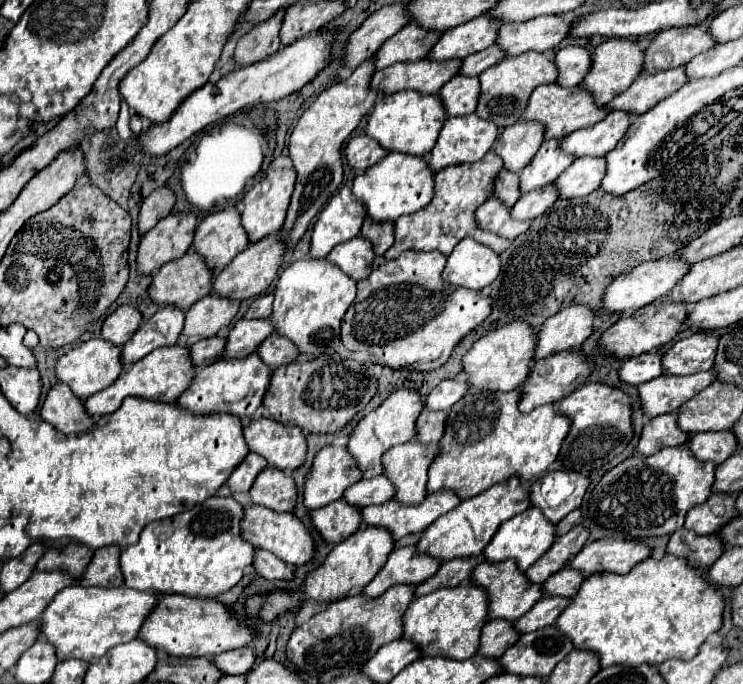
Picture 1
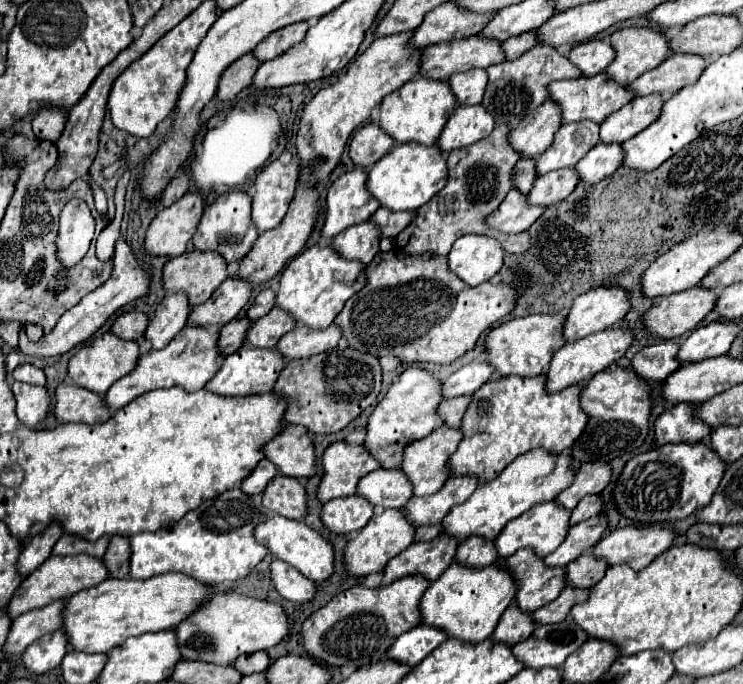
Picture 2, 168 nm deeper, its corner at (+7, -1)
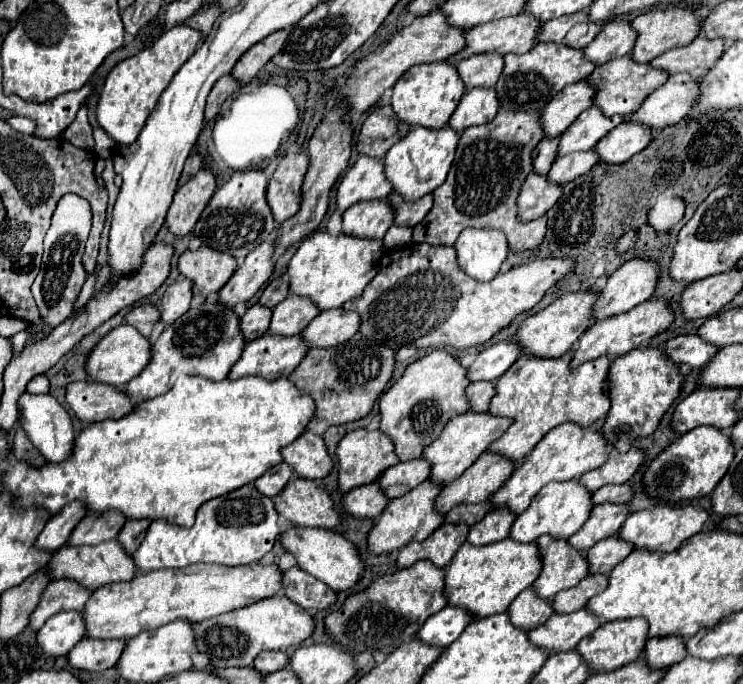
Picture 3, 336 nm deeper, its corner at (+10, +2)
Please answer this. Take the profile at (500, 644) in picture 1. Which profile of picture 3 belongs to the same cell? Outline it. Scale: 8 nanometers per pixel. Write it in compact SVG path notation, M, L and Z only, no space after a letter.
M532 588L520 592L520 596L516 596L516 600L508 606L510 622L526 632L542 626L550 618L550 614L552 614L550 602L538 598Z

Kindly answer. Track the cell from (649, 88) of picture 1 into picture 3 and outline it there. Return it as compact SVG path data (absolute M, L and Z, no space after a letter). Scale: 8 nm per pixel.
M696 36L696 40L688 46L664 52L656 60L652 60L650 66L668 72L668 76L686 72L692 78L702 78L716 64L722 52L724 40L704 40L702 36Z

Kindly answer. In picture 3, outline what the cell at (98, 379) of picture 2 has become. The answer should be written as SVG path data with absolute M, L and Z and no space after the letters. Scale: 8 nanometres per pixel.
M122 324L114 330L110 330L88 354L86 358L86 374L94 380L94 382L104 382L108 386L116 386L116 388L122 388L128 380L132 380L134 376L138 376L144 366L148 364L150 360L150 342L140 334L136 332L136 328L128 326L128 324Z

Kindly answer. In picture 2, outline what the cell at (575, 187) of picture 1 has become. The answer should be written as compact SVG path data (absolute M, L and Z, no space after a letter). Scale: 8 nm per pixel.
M597 143L583 159L577 163L581 181L595 185L597 181L609 177L623 165L623 149L619 143Z

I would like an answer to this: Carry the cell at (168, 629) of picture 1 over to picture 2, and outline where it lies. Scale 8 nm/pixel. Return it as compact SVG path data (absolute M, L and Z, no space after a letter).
M217 593L199 609L199 613L185 619L175 631L181 655L191 661L207 661L215 665L233 665L239 655L267 651L279 645L289 633L293 623L287 619L279 603L251 599L237 593Z

